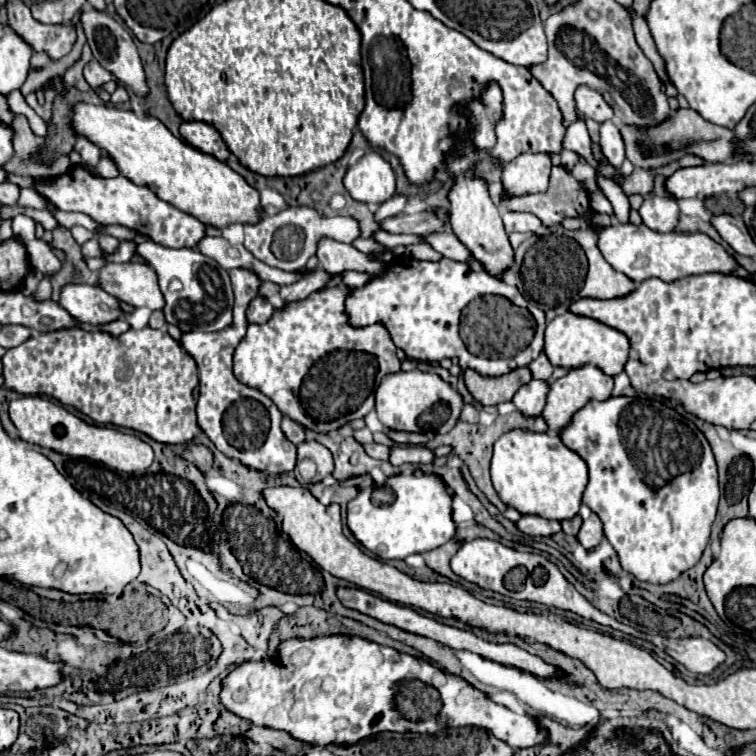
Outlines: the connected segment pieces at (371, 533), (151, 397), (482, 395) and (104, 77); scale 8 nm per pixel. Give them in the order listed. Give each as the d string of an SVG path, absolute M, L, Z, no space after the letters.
M398 474L388 478L384 486L368 486L348 502L346 524L354 538L382 560L406 558L434 550L450 542L456 534L452 520L452 498L444 482L434 474Z
M82 328L34 334L2 356L4 386L20 394L38 394L58 400L90 416L98 424L132 428L162 444L188 444L200 434L196 422L194 388L198 386L198 368L194 358L168 334L154 328L142 328L116 336L106 332L86 332Z
M528 368L512 370L500 378L480 378L474 370L464 372L464 384L476 402L482 406L496 406L500 402L512 400L516 390L528 384L532 378Z
M92 60L92 62L88 62L88 64L84 66L84 78L86 78L86 82L90 84L90 88L92 88L94 92L100 92L102 86L112 80L112 74L108 74L108 70L104 70L98 62Z

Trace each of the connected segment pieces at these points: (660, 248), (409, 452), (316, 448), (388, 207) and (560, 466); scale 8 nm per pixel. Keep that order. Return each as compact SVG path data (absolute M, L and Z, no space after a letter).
M615 215L612 218L612 226L604 228L598 234L598 250L604 256L604 260L616 270L626 274L634 282L644 282L648 278L660 278L664 282L676 282L680 278L692 276L692 274L704 274L704 272L720 272L730 274L738 264L734 258L712 238L706 234L660 234L650 230L648 226L640 224L620 224Z
M394 446L394 448L390 448L388 460L392 466L430 464L434 460L434 454L426 446Z
M302 442L298 446L298 464L294 468L294 476L300 484L320 482L324 476L332 474L334 462L332 454L320 442Z
M392 196L388 202L384 202L384 204L380 204L380 206L376 208L374 220L380 222L380 220L384 220L384 218L388 218L388 216L400 214L402 208L404 208L404 204L406 204L406 198L404 198L404 196Z
M512 430L508 434L502 434L500 440L494 444L494 456L492 456L492 484L498 492L500 500L506 506L516 508L520 514L534 514L548 520L572 520L578 514L578 508L582 504L582 492L588 484L588 468L586 462L572 450L568 450L558 436L550 434L536 434L536 432L524 432L524 430Z

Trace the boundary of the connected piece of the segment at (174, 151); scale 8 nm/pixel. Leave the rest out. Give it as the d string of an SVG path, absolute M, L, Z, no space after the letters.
M76 102L72 106L70 128L76 136L84 136L96 144L130 182L148 186L160 200L198 218L202 224L224 228L236 222L248 224L260 220L258 192L226 162L176 138L158 118L138 118L132 110Z

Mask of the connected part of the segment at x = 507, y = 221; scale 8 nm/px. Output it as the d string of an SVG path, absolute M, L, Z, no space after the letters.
M502 210L502 220L506 232L536 232L540 228L540 220L534 214Z

